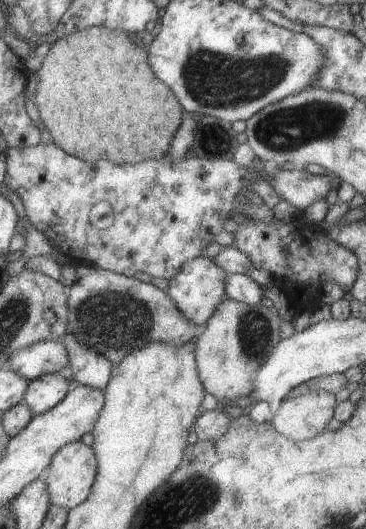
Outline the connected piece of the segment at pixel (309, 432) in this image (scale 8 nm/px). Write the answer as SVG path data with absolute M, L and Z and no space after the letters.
M311 391L277 404L271 423L292 441L314 439L327 429L337 405L335 393Z

